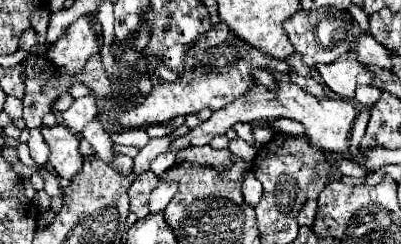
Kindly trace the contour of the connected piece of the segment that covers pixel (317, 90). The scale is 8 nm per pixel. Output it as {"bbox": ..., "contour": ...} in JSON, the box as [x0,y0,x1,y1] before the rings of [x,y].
{"bbox":[290,75,326,99],"contour":[[[290,75],[290,79],[292,79],[292,83],[296,83],[298,87],[302,87],[306,93],[312,93],[316,99],[324,99],[326,97],[326,93],[324,93],[324,87],[322,87],[322,83],[318,83],[318,81],[310,81],[310,79],[302,79],[302,77],[298,77],[298,75]]]}

